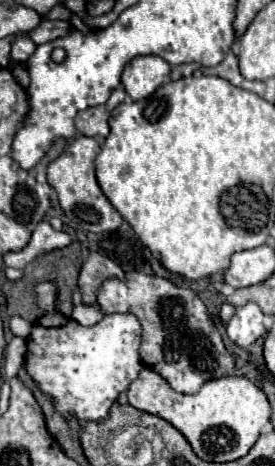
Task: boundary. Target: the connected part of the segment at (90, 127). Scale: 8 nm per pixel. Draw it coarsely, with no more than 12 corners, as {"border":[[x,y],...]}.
{"border":[[122,87],[114,89],[104,105],[88,107],[74,119],[76,131],[104,139],[112,109],[126,99]]}

